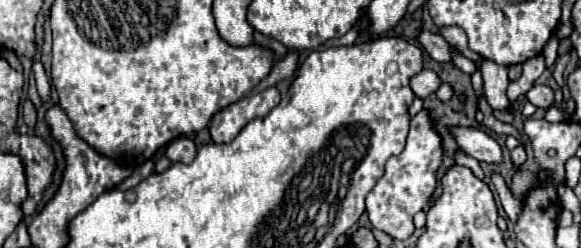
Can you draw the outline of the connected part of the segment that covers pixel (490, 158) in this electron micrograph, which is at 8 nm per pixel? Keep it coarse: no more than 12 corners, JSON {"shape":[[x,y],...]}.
{"shape":[[457,128],[457,144],[475,160],[503,162],[499,144],[477,128]]}

